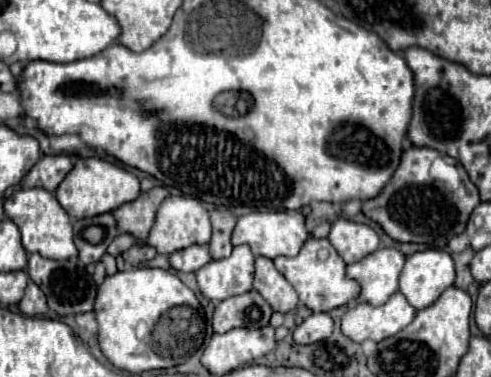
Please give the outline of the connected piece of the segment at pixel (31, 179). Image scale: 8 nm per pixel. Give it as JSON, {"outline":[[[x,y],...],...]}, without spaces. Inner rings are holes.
{"outline":[[[46,155],[26,173],[26,177],[16,185],[16,189],[42,187],[54,193],[54,189],[70,169],[72,169],[72,159],[68,155]]]}

